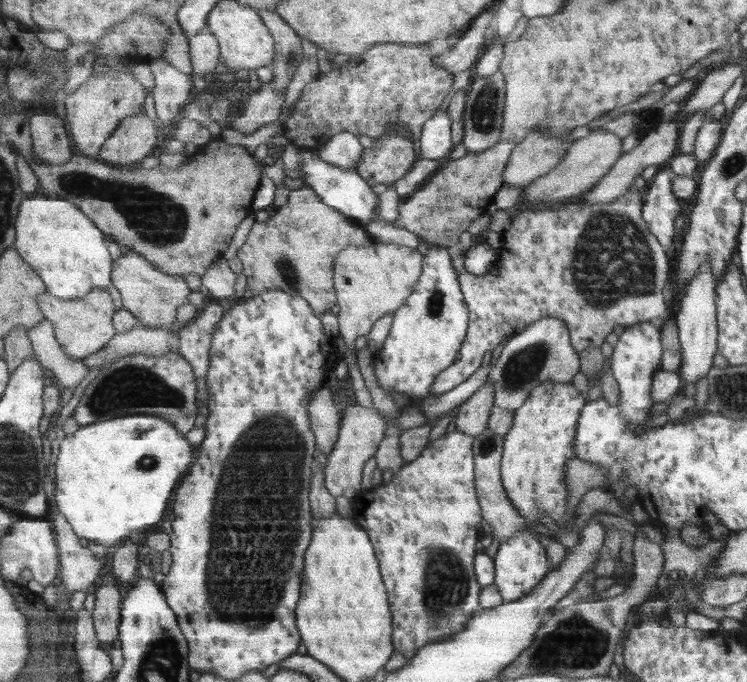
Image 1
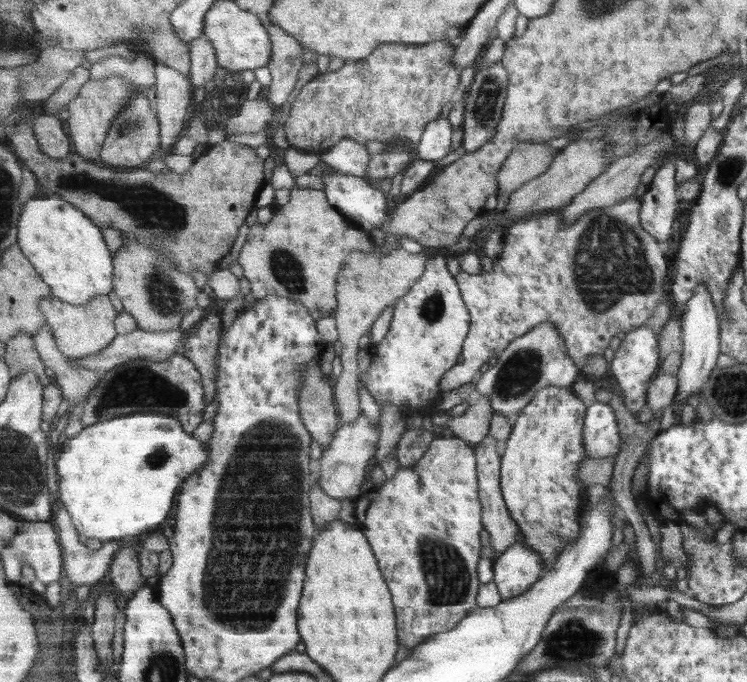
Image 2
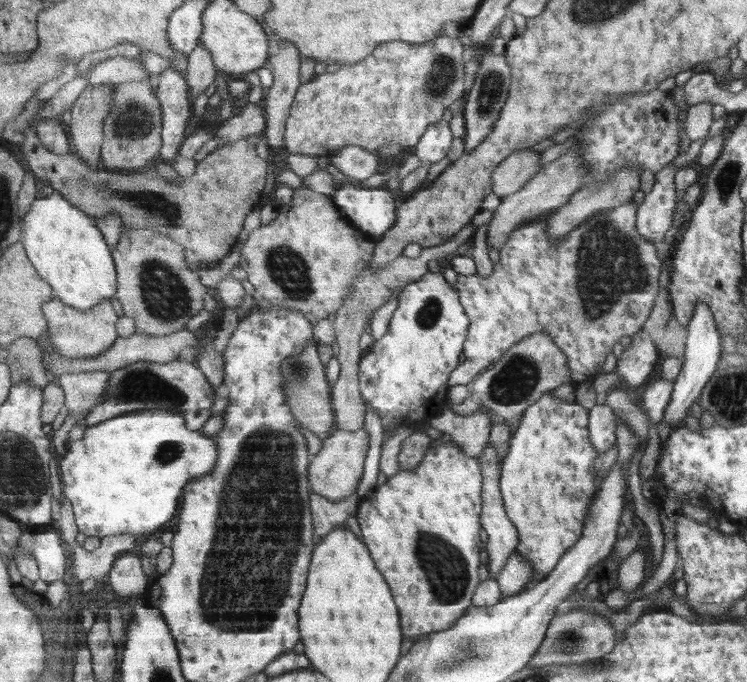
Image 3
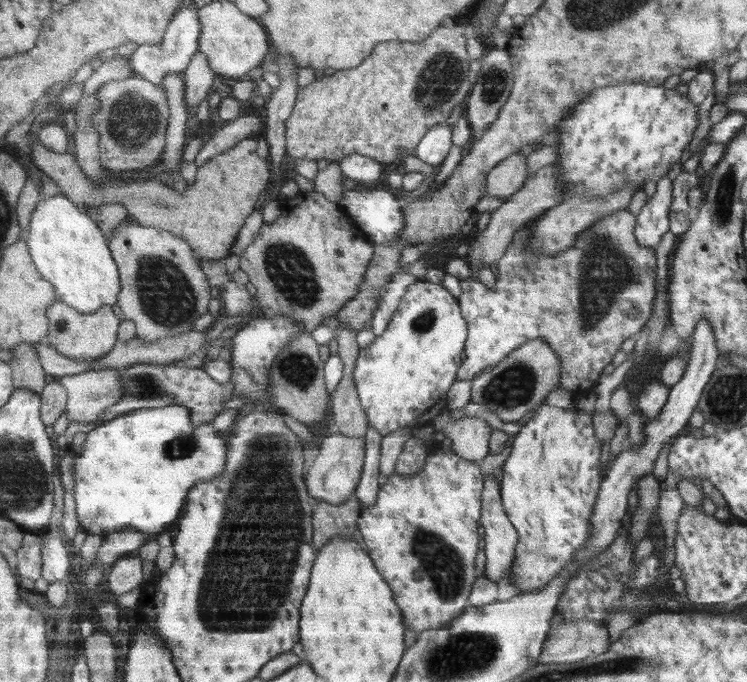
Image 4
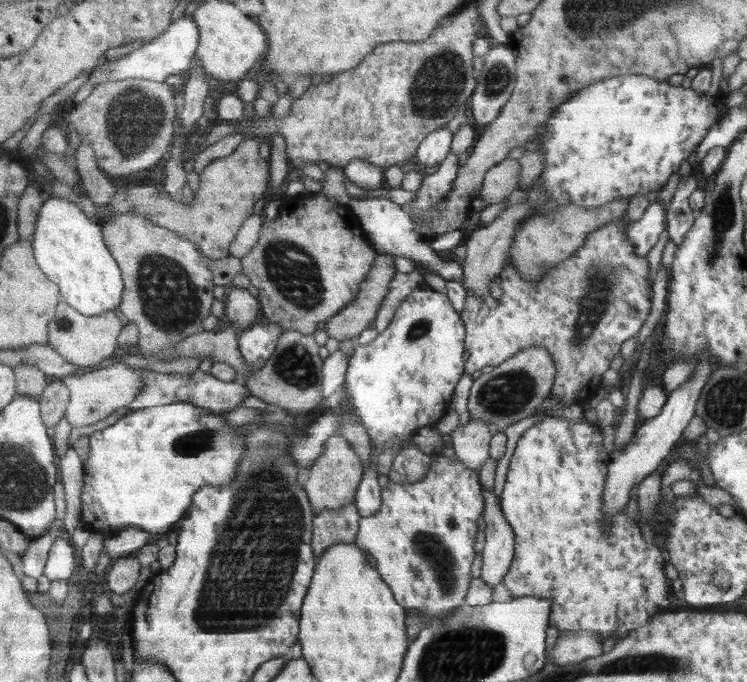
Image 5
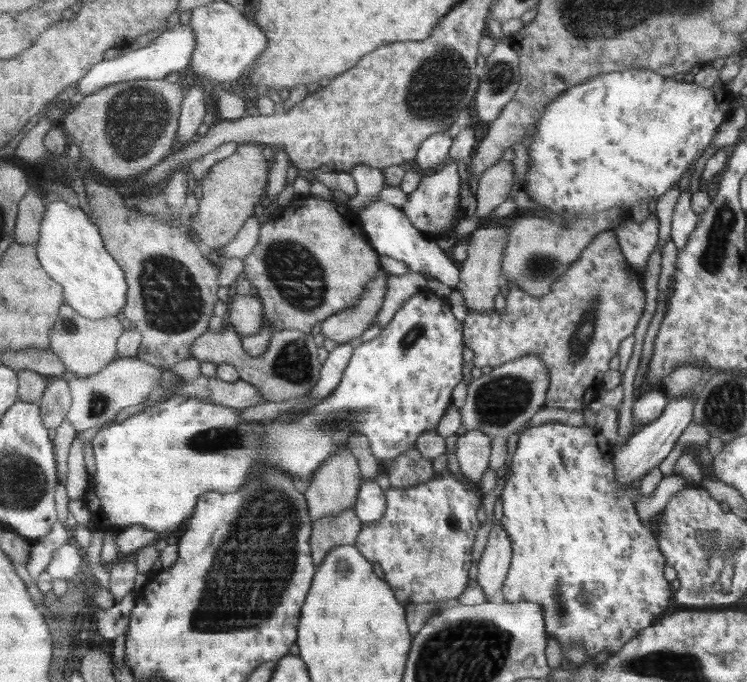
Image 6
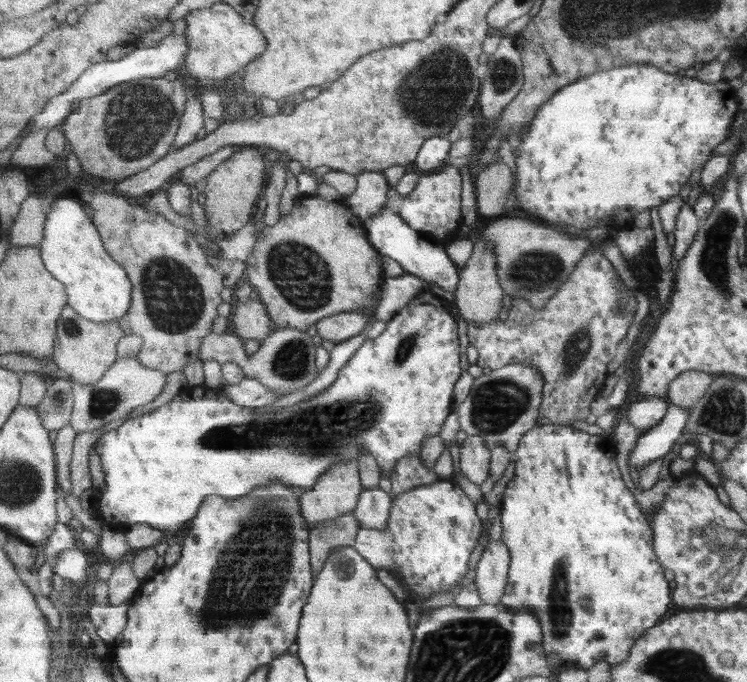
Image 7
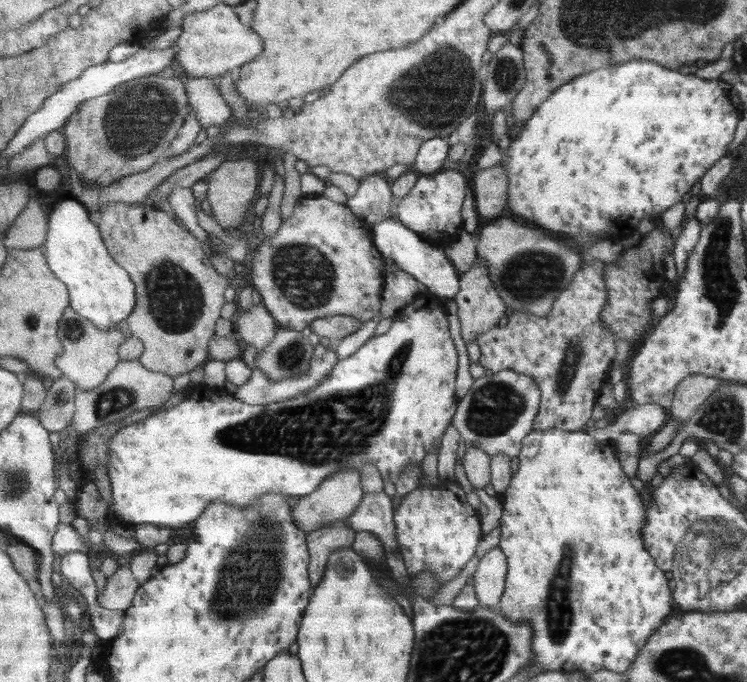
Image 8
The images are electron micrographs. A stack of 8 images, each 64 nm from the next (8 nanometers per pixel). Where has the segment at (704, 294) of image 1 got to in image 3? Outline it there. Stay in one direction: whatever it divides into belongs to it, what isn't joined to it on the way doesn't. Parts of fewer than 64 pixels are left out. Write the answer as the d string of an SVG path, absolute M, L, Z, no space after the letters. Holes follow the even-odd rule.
M695 303L693 315L685 326L686 339L684 344L684 359L680 366L678 375L672 382L672 391L669 402L665 405L662 420L668 424L670 429L677 428L683 424L683 417L694 400L700 395L701 389L712 376L713 371L720 365L720 355L723 354L721 348L721 336L717 330L717 324L713 320L709 305L705 303Z

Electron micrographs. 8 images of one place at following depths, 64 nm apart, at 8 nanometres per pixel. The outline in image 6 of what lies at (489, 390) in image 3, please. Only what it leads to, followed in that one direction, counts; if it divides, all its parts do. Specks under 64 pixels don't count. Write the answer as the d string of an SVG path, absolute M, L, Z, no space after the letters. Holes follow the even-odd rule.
M526 354L503 365L483 371L479 378L472 379L467 387L463 406L458 409L460 423L465 430L481 430L492 438L506 439L543 407L549 373L538 354Z

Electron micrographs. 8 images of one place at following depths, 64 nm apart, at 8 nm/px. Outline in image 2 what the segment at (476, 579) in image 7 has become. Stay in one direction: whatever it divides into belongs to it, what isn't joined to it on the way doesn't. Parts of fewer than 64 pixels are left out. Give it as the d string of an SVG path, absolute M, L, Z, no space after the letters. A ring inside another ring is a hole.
M486 434L484 440L477 443L477 447L473 449L476 459L476 481L479 487L479 499L483 507L482 522L487 534L489 534L489 544L495 556L493 560L516 541L516 535L519 533L515 521L509 516L506 509L503 495L500 493L500 457L495 451L496 441L493 436Z

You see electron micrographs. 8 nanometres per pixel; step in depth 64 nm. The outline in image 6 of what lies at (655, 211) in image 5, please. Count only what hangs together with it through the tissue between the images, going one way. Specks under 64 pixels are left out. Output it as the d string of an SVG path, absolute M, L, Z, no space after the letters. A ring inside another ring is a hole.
M649 214L638 225L627 219L613 229L624 261L636 272L645 272L645 261L658 240L657 223L657 217Z

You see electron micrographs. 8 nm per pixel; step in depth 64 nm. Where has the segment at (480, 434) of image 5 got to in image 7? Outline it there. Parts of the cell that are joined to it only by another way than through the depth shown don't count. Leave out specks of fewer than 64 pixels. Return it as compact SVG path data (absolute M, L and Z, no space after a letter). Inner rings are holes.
M467 436L459 451L459 466L463 476L480 485L487 478L491 451L485 447L485 440L478 436Z

